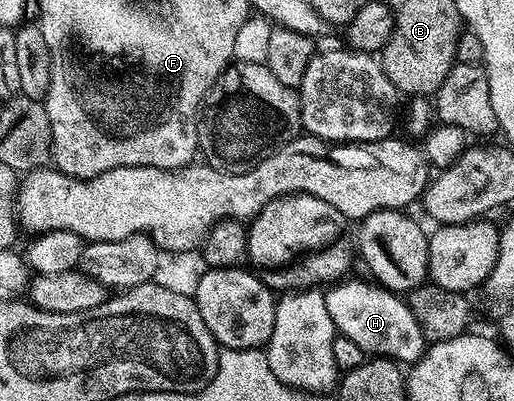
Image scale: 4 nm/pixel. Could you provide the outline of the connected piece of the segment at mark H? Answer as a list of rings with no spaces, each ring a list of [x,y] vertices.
[[[342,280],[323,293],[336,332],[359,343],[367,355],[384,355],[397,363],[416,361],[427,348],[426,332],[421,329],[406,302],[396,292],[376,283],[349,280]]]

